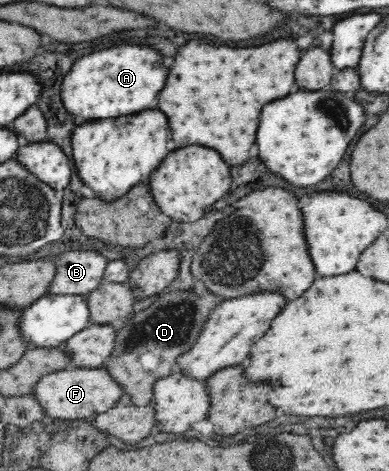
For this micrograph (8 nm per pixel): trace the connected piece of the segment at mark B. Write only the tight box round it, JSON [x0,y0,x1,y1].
[47,249,108,296]

